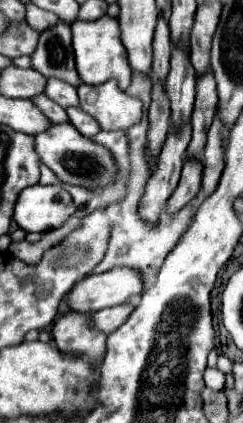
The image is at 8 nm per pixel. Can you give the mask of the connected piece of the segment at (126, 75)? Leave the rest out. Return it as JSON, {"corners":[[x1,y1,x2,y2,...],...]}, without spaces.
{"corners":[[101,16,99,20,77,20,71,24,73,30,73,50,75,50,75,62,77,62,77,72,81,80,89,86,103,84,103,80,115,78,119,82,121,90,127,90,131,84,133,70,127,60,127,52,119,40,119,20,111,16]]}

